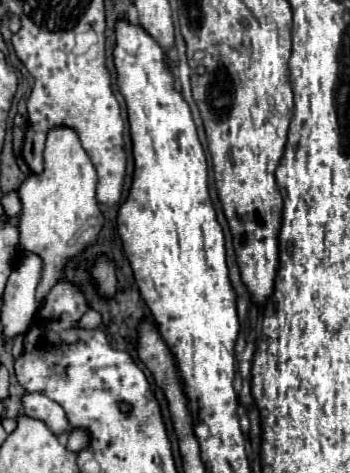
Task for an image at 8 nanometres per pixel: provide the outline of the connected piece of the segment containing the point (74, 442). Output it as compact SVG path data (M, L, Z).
M73 428L73 430L71 430L71 436L67 438L67 448L69 448L71 452L79 452L88 445L89 438L87 438L87 434L85 434L83 430L77 430L77 428Z

